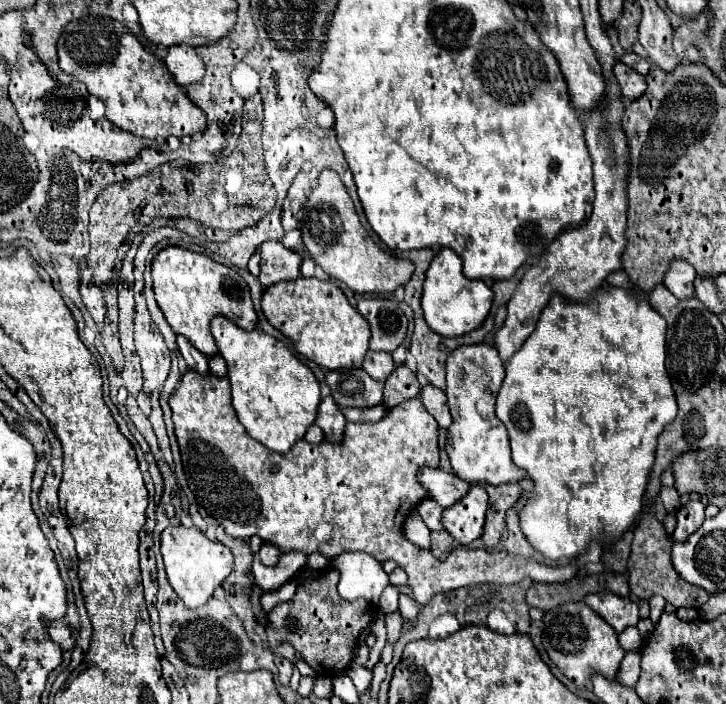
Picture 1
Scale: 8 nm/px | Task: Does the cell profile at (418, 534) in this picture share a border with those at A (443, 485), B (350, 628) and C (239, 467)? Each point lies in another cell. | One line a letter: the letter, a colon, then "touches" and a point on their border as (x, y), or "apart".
A: apart
B: apart
C: touches (411, 541)

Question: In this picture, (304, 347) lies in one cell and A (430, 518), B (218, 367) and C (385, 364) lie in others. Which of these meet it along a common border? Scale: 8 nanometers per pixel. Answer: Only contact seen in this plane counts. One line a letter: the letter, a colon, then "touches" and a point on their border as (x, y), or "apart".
A: apart
B: apart
C: touches (364, 358)

